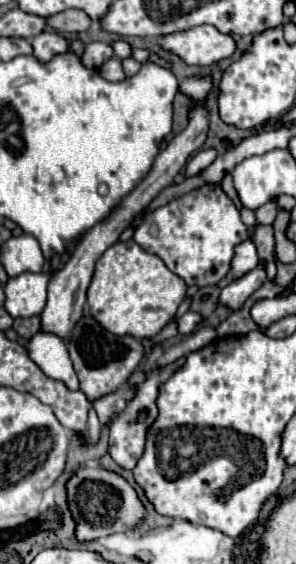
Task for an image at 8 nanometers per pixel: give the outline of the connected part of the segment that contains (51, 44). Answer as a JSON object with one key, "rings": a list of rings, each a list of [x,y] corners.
{"rings":[[[43,31],[41,35],[33,37],[33,55],[41,61],[49,61],[57,53],[65,53],[69,43],[55,31]]]}

